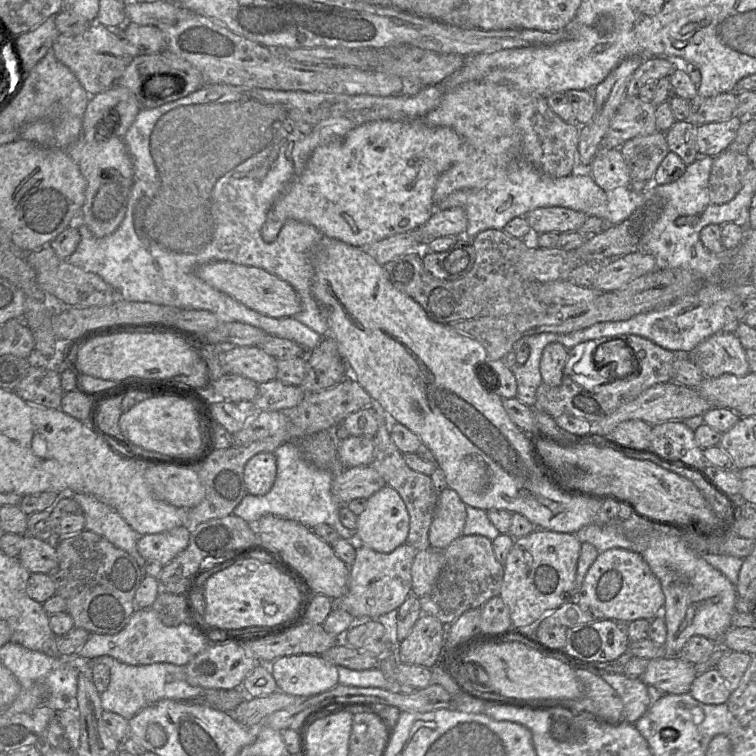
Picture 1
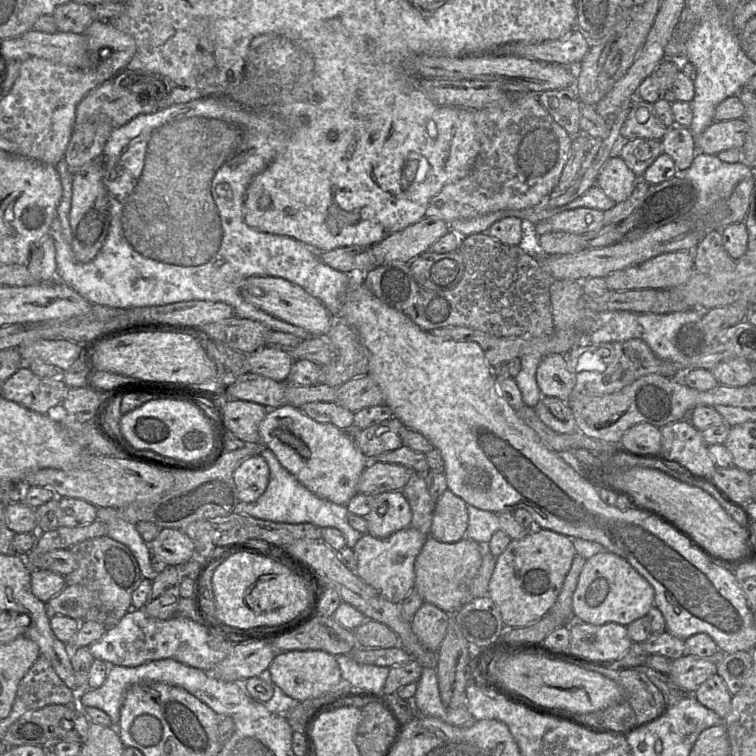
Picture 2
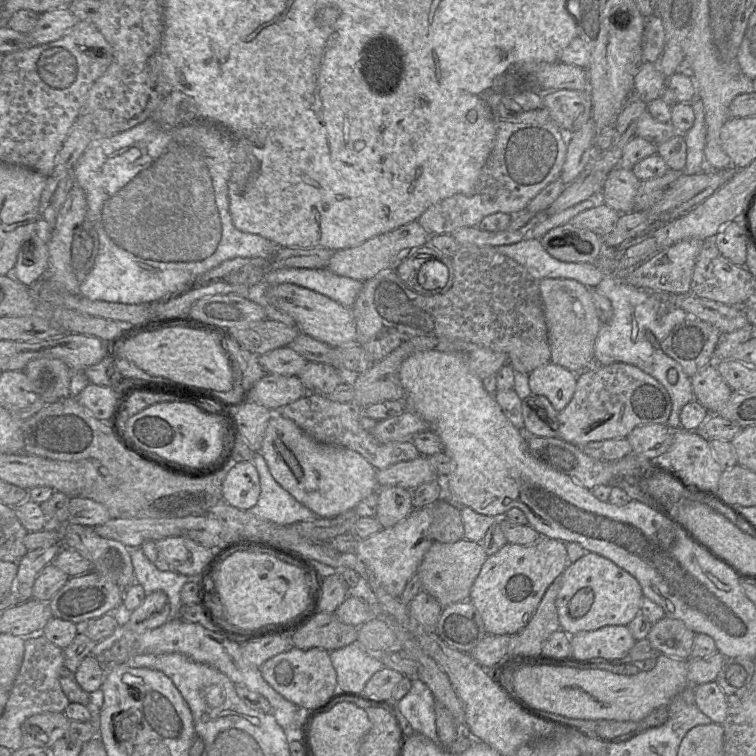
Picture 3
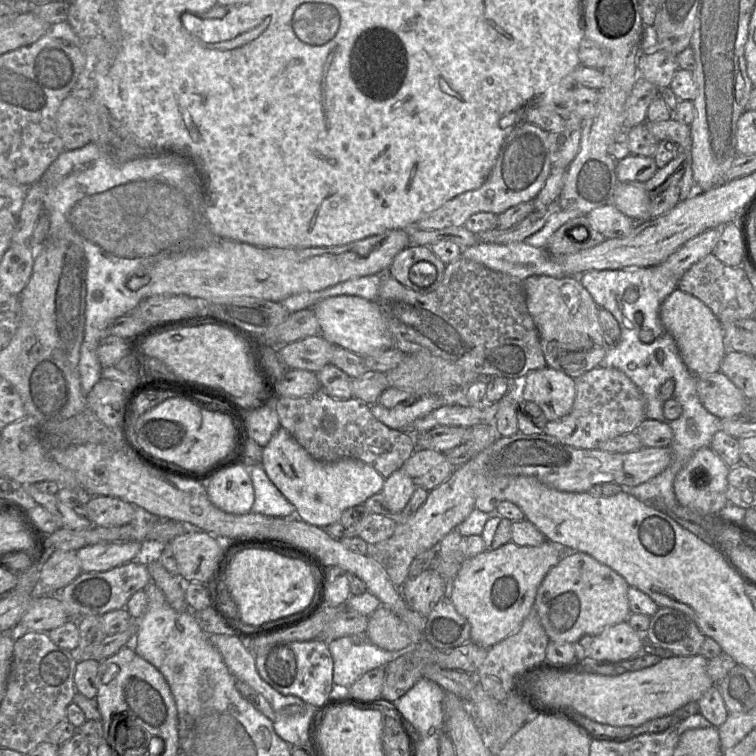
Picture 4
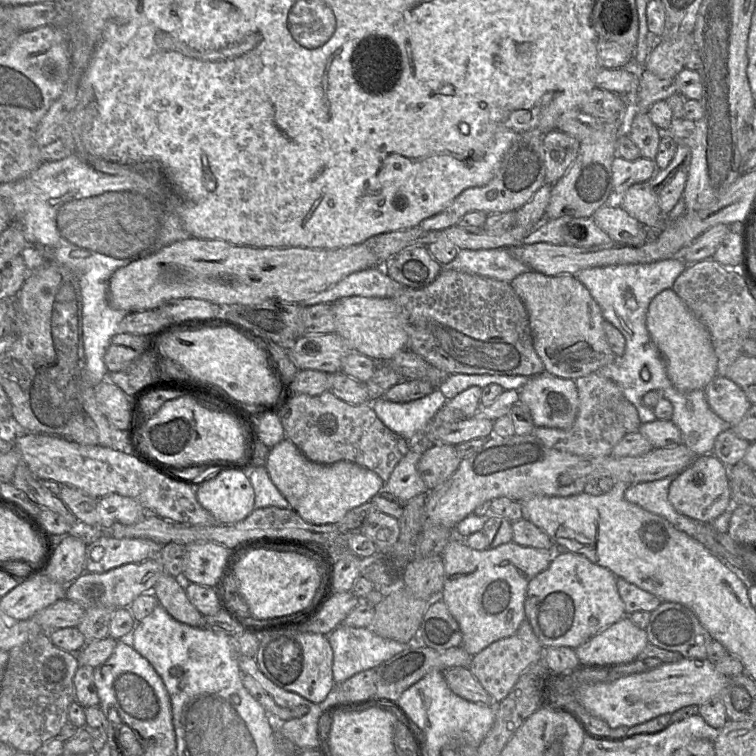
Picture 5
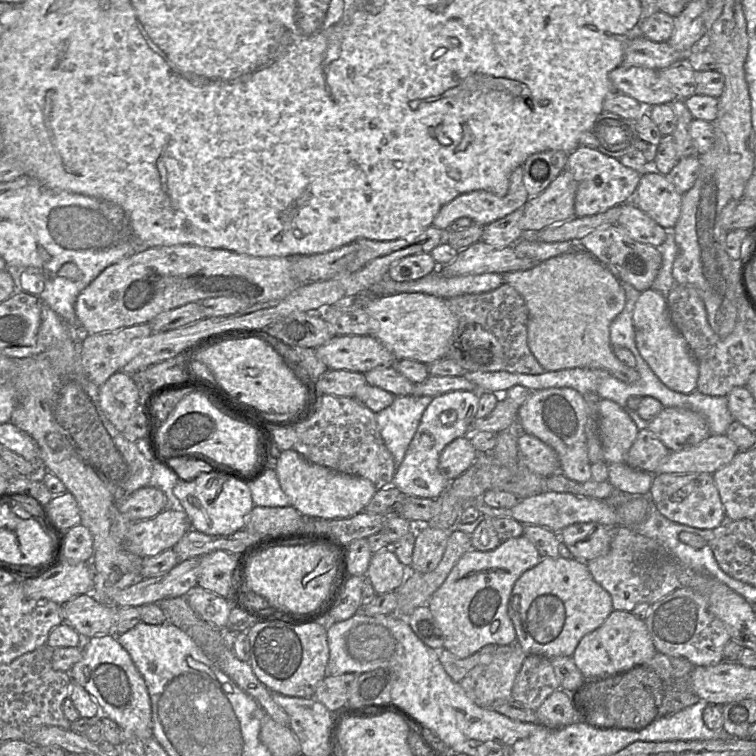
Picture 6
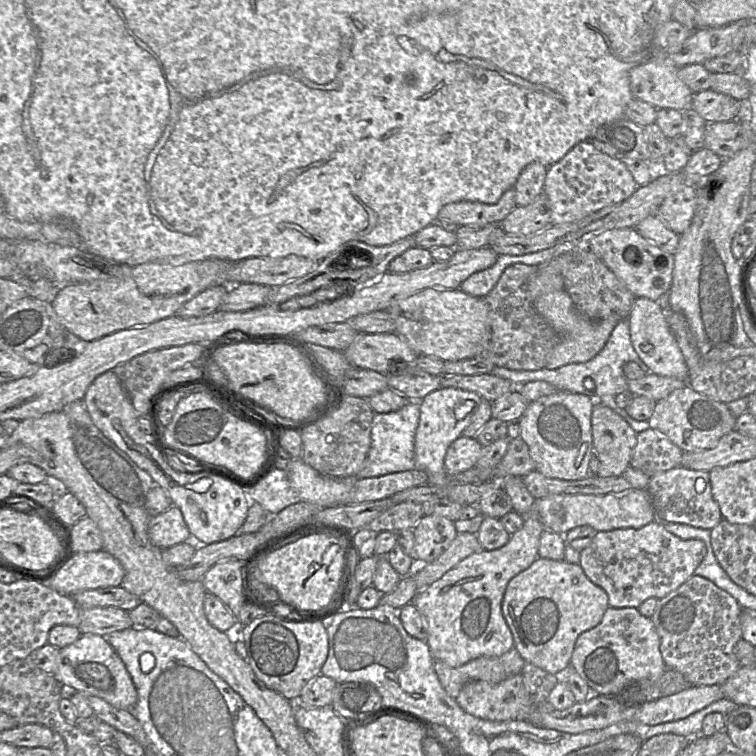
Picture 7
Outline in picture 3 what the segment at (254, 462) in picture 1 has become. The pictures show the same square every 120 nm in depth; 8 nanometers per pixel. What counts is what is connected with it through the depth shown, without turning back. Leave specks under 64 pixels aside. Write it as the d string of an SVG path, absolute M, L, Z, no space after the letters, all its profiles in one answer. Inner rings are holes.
M252 461L232 463L222 482L222 498L229 505L249 510L260 495L259 474Z

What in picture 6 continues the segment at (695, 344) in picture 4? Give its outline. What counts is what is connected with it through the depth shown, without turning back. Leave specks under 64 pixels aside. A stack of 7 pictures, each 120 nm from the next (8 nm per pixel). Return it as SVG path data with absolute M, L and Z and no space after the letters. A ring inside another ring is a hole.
M652 288L641 292L632 319L637 349L656 376L676 392L690 394L695 391L699 375L698 363L685 338L670 319L666 297Z

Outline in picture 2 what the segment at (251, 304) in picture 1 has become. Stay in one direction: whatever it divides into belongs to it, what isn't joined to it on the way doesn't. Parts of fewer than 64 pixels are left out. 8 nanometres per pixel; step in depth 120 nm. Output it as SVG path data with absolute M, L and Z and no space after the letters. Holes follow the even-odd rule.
M252 276L242 280L239 294L247 302L285 322L305 329L313 336L326 336L332 324L332 315L314 296L299 285L281 277Z

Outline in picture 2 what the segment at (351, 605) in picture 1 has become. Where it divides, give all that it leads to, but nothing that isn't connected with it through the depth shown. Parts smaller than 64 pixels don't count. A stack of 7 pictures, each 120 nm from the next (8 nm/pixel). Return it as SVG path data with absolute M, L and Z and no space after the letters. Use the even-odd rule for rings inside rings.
M411 525L387 538L376 538L370 534L363 534L353 547L357 560L356 574L387 600L401 603L414 588L414 563L426 538L427 536Z

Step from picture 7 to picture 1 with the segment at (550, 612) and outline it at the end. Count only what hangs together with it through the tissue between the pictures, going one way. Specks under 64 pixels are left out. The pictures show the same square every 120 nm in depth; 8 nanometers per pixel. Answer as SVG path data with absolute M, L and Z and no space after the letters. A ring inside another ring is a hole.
M611 548L599 553L572 601L583 610L590 611L596 619L629 623L640 618L651 620L660 614L664 608L665 595L659 579L640 553L624 548Z

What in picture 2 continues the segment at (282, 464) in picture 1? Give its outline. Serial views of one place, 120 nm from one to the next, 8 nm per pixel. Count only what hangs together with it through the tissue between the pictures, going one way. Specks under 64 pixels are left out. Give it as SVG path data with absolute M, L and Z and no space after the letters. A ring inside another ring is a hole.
M265 447L260 455L269 466L270 478L268 486L256 501L251 503L240 501L236 511L273 522L287 524L311 523L320 528L337 528L344 534L346 546L353 549L363 534L350 526L347 505L336 504L312 493L281 465L276 455L268 447Z

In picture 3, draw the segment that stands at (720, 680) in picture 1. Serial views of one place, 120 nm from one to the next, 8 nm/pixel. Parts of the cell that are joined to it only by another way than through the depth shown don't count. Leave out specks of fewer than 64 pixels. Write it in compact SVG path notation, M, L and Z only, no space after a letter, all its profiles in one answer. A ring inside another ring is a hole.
M711 681L693 686L695 686L695 703L697 707L712 722L722 724L726 718L729 704L718 683Z

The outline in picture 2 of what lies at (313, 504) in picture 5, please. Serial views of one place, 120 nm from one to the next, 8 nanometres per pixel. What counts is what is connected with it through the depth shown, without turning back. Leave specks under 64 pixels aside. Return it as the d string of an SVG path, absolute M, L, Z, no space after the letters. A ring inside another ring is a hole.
M283 404L268 409L265 418L259 425L260 442L268 447L277 457L281 465L287 469L301 484L320 498L339 505L346 505L355 496L359 478L370 463L360 451L353 437L353 429L344 431L331 423L320 423L290 404Z

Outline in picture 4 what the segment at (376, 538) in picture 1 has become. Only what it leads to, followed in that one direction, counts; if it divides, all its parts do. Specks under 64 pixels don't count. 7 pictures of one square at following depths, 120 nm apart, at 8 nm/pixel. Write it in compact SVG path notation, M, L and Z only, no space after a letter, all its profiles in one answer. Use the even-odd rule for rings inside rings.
M402 470L394 471L385 479L382 494L392 516L398 516L413 495L416 485Z

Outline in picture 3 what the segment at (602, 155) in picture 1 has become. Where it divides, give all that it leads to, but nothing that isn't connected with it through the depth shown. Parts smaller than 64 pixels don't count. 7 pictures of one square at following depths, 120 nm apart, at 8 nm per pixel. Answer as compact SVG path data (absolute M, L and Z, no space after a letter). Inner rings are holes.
M617 166L609 174L603 185L602 202L618 214L633 211L634 198L640 180L629 167Z

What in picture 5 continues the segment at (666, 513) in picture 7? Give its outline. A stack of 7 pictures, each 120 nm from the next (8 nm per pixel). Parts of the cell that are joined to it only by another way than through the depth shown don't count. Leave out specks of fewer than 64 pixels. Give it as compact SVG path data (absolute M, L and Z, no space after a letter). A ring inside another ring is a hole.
M713 453L698 456L689 467L674 477L669 486L668 500L680 514L699 522L711 523L733 506L728 467Z

